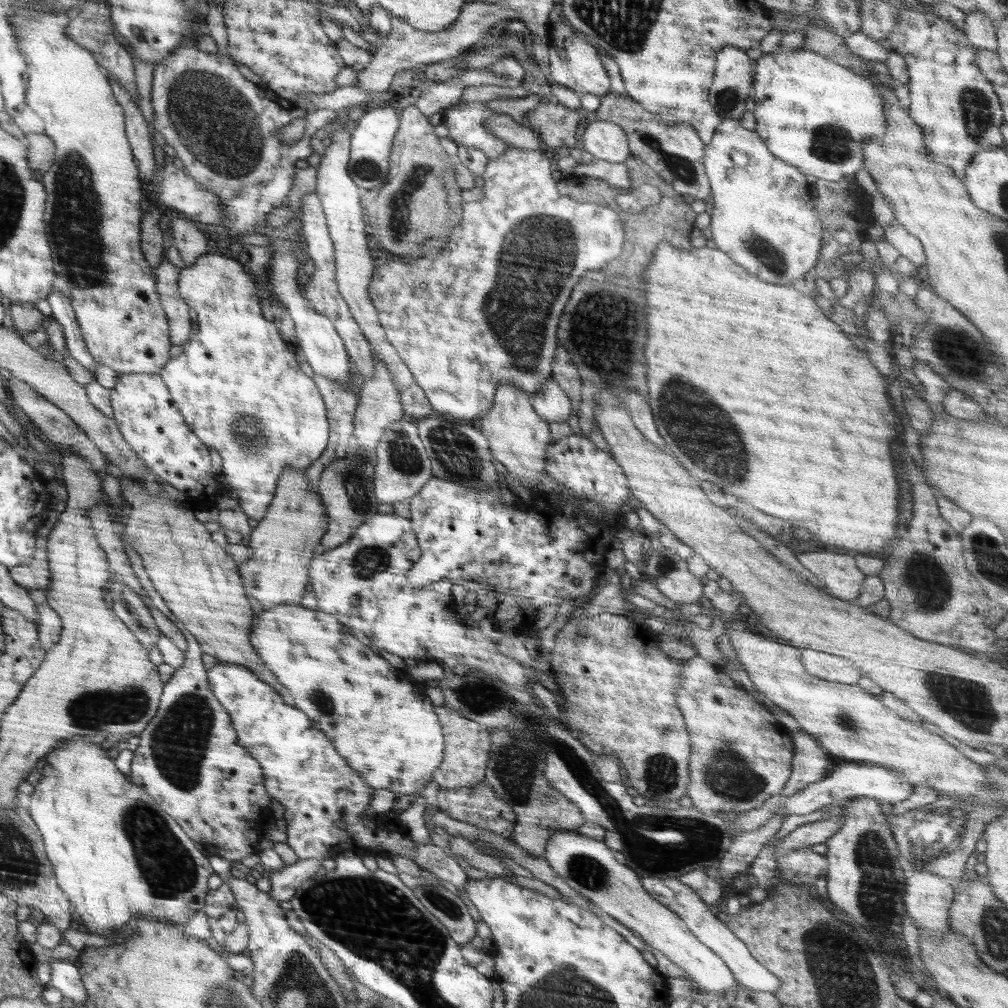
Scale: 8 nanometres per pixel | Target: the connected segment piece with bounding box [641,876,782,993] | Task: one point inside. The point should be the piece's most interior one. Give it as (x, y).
(679, 898)

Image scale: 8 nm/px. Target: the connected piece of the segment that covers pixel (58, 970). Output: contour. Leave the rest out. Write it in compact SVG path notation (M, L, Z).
M58 960L58 962L52 962L50 967L52 967L50 985L58 989L63 997L78 1004L79 1007L84 1006L88 993L86 993L86 987L82 983L77 966L74 963Z

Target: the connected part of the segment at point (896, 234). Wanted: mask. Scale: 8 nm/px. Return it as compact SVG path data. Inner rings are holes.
M893 221L890 226L884 227L886 242L889 242L894 248L900 252L900 256L906 257L910 262L913 262L919 273L924 274L925 270L925 252L923 244L910 234L900 223Z

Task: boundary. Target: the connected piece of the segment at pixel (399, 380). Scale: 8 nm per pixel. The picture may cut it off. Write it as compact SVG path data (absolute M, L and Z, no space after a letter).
M339 126L337 130L330 134L329 138L332 139L332 143L330 146L327 146L324 155L321 156L317 170L317 187L314 193L318 196L323 206L329 235L333 240L336 267L335 280L339 293L347 302L354 320L362 329L363 335L370 342L370 346L374 348L374 354L378 355L386 363L398 389L406 417L425 418L437 416L425 392L422 392L422 388L418 386L417 382L414 382L415 378L410 374L410 370L406 368L406 364L402 364L402 360L398 358L394 348L388 344L388 340L384 336L384 330L382 330L382 326L378 322L376 307L371 301L368 292L368 285L375 270L372 248L369 242L369 226L367 224L367 215L370 207L360 200L362 191L354 184L347 171L351 134L346 128Z

